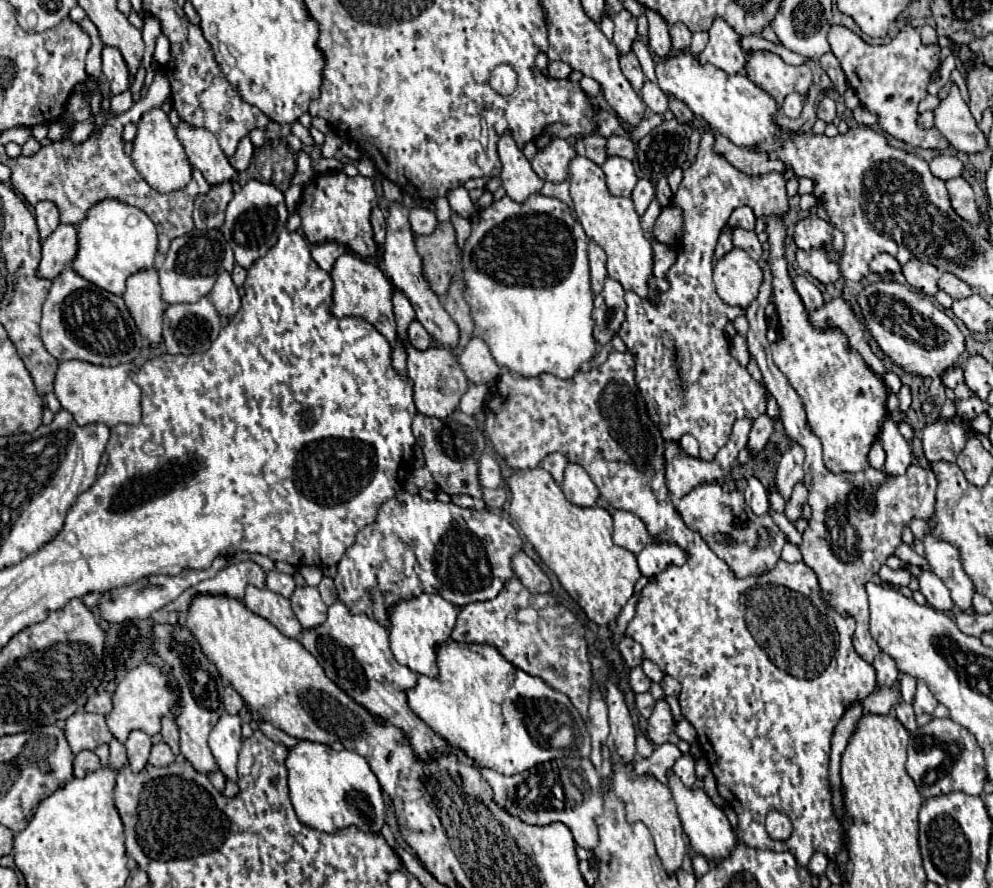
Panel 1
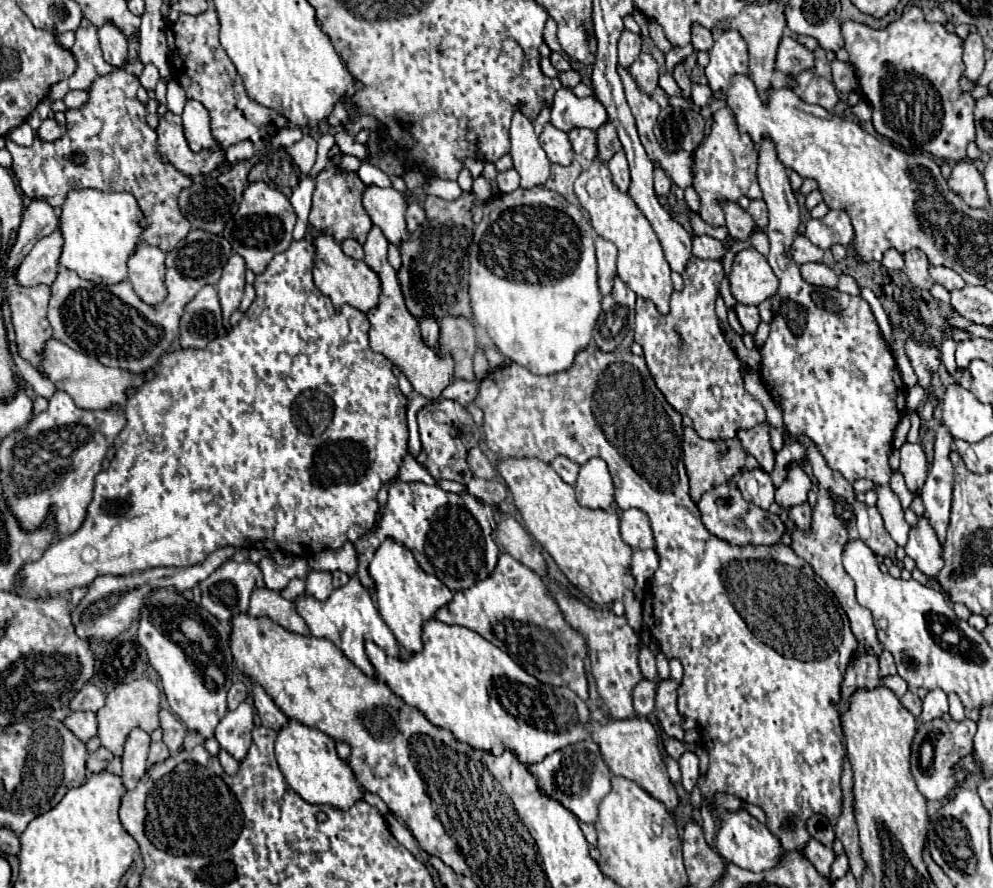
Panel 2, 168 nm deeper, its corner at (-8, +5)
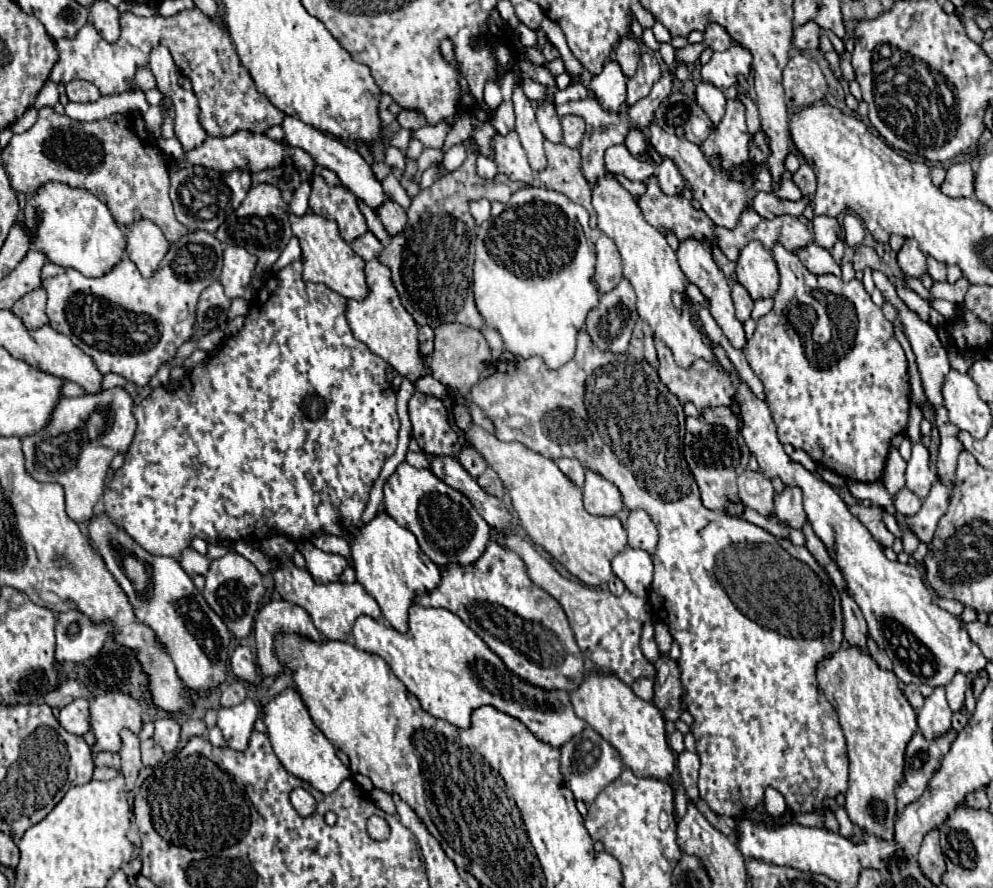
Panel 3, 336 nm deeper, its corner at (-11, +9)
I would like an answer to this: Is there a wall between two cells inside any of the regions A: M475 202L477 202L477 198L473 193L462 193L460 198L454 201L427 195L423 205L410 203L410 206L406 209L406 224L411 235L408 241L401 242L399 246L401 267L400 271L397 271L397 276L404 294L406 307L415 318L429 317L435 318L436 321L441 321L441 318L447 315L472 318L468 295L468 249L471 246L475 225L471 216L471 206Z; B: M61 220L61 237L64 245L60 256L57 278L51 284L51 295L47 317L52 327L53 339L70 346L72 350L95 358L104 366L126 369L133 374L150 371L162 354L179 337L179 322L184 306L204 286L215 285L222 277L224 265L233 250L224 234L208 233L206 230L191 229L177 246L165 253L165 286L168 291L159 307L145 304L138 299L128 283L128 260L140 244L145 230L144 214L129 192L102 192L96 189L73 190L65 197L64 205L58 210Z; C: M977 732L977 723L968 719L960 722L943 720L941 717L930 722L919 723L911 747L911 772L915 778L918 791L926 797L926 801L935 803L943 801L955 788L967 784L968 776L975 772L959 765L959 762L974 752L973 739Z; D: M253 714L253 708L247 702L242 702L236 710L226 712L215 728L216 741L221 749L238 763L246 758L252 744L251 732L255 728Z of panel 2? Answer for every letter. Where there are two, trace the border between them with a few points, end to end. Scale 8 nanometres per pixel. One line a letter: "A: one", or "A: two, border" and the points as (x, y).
A: two, border (423, 205), (422, 207), (426, 214), (425, 218), (411, 233)
B: two, border (61, 265), (73, 269), (84, 279), (96, 283), (112, 284), (126, 281)
C: one
D: one

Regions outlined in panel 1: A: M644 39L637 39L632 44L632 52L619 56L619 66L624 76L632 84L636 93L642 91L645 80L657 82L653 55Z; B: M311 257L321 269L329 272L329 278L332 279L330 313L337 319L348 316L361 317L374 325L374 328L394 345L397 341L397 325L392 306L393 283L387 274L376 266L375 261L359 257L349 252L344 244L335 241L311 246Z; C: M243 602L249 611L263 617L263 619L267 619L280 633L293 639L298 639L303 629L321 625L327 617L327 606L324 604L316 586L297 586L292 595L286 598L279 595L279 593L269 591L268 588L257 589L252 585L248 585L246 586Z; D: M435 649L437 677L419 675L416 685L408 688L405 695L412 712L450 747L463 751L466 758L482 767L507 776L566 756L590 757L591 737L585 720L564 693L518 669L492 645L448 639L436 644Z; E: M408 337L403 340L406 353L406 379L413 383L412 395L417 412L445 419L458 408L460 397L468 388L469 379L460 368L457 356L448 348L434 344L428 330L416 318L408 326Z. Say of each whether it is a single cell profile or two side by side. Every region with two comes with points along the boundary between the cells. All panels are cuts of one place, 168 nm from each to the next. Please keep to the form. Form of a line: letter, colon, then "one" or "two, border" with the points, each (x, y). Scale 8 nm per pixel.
A: two, border (632, 51), (641, 66), (645, 79)
B: two, border (348, 252), (344, 252), (332, 264), (329, 271)
C: two, border (289, 597), (293, 613), (303, 628)
D: one
E: two, border (407, 337), (419, 350), (424, 350), (434, 344)

